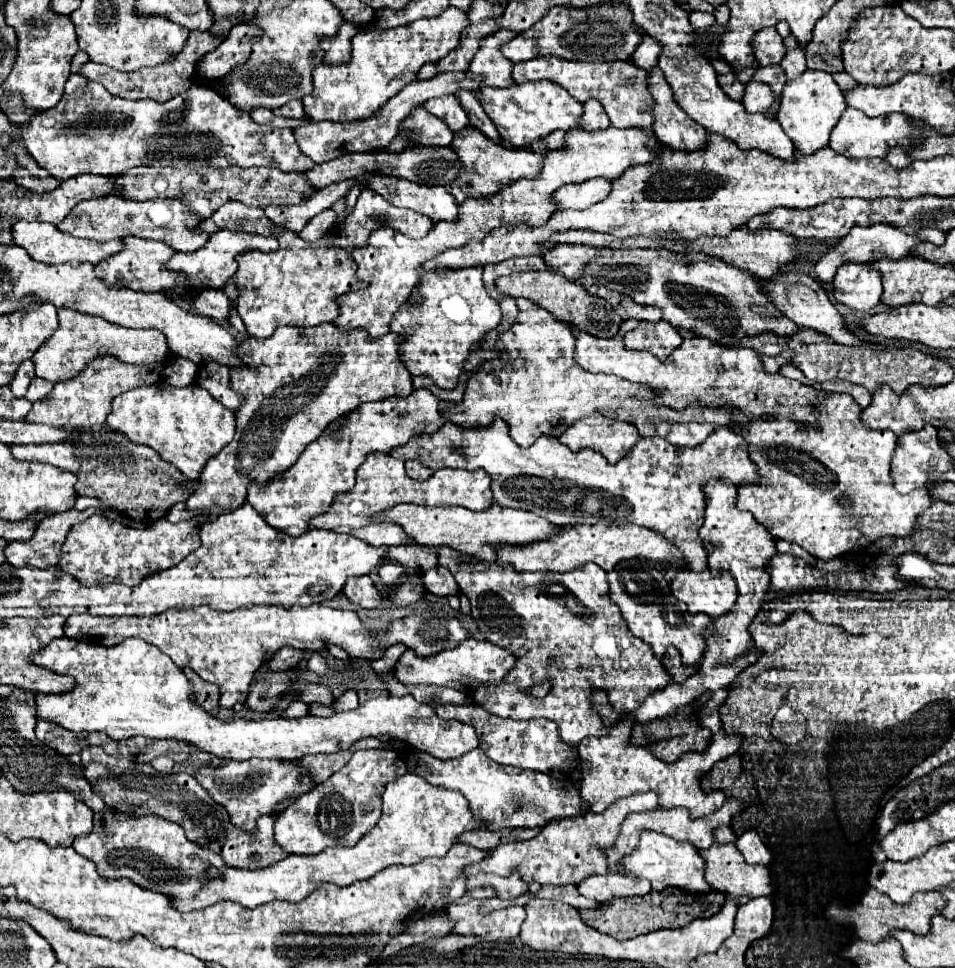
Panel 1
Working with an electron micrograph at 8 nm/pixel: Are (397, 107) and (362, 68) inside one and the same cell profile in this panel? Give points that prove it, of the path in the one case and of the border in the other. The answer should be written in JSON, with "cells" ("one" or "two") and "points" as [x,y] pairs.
{"cells":"two","points":[[369,117],[369,115],[376,114],[381,107],[385,106],[385,103],[389,102],[389,99],[392,99],[402,88],[405,88],[412,82]]}

